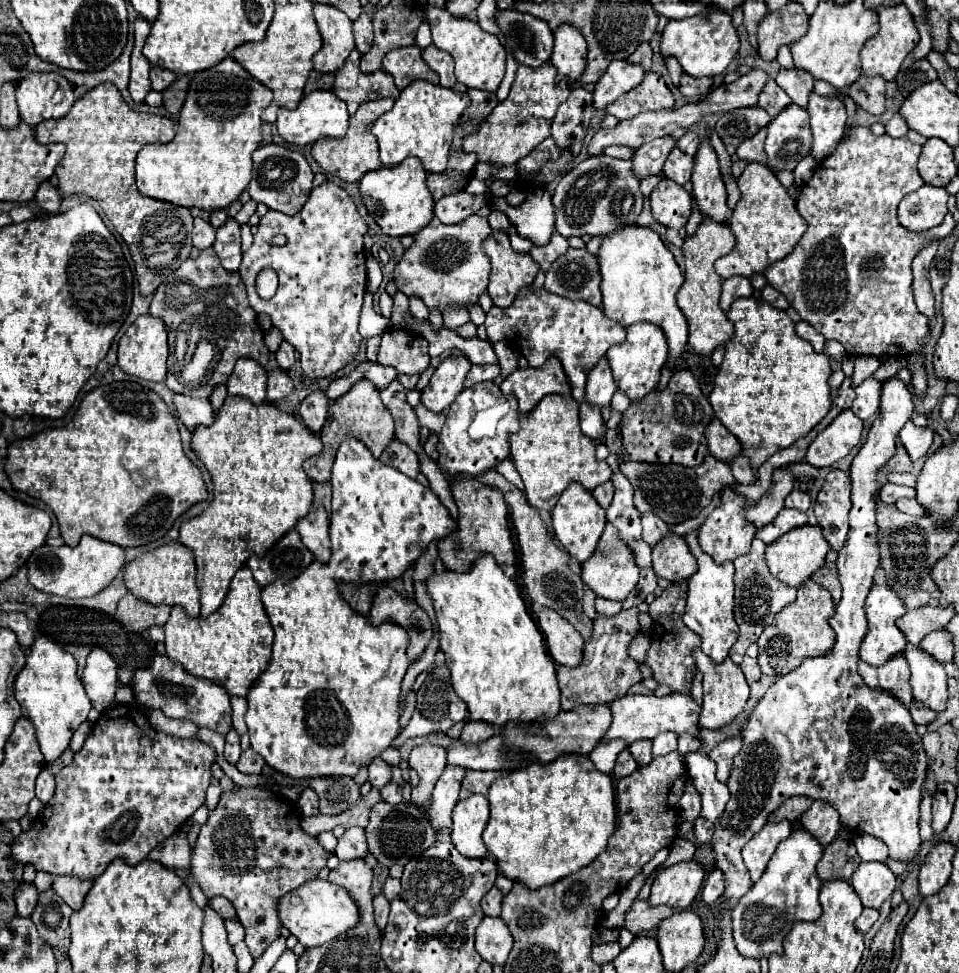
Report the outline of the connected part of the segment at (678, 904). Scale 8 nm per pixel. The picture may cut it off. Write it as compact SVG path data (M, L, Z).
M696 861L666 867L654 879L648 903L654 907L670 905L674 909L686 909L698 895L702 881L704 881L704 867Z

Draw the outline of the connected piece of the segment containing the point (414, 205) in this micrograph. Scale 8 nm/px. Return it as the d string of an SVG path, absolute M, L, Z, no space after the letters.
M408 157L396 167L380 167L370 173L364 173L358 183L362 203L366 205L374 221L380 225L382 233L392 237L414 235L418 233L418 229L430 223L434 215L434 199L430 197L430 191L426 187L426 177L428 173L422 169L422 163L416 157Z

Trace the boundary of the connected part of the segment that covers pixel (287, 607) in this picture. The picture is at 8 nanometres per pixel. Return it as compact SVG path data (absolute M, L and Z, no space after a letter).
M312 561L294 581L288 583L270 583L262 589L262 603L270 617L272 629L274 629L274 645L272 645L272 657L268 663L268 669L254 681L254 685L248 691L248 711L246 711L246 725L250 735L250 747L258 751L270 767L274 767L280 773L286 773L294 779L302 777L354 777L358 773L360 765L368 765L374 757L378 757L384 749L390 747L392 739L400 733L398 725L398 695L400 695L400 683L404 673L408 671L408 659L406 659L406 645L408 635L400 625L394 625L390 621L384 621L382 625L372 625L368 617L356 613L350 609L350 605L342 599L338 591L336 577L328 571L328 565L322 561Z

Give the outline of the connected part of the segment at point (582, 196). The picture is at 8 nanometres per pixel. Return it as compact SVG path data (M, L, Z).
M590 157L580 161L570 169L558 183L552 205L556 211L556 231L562 237L572 235L608 235L618 229L636 225L642 211L642 193L638 189L640 181L630 171L630 161L620 161L612 157Z

